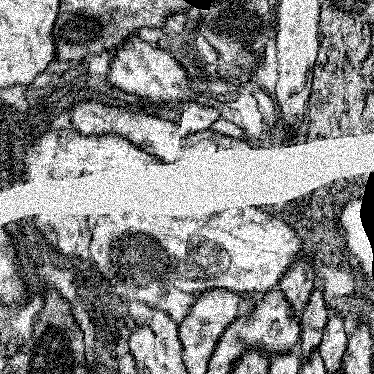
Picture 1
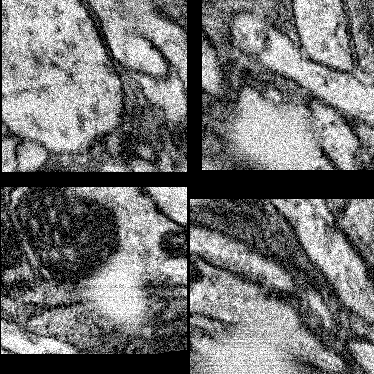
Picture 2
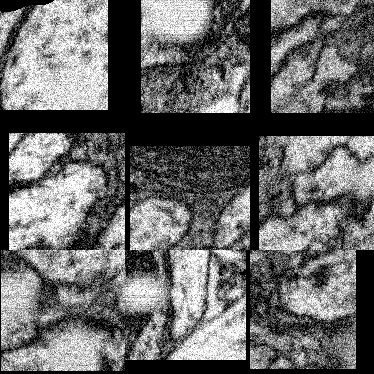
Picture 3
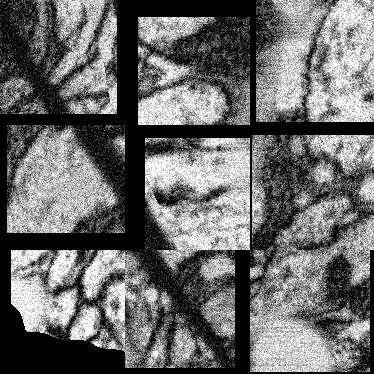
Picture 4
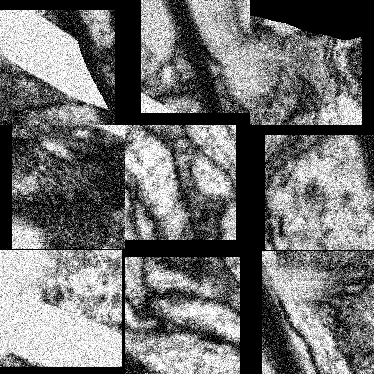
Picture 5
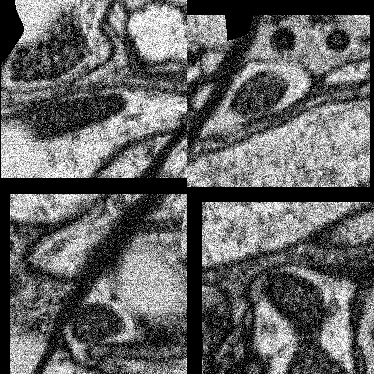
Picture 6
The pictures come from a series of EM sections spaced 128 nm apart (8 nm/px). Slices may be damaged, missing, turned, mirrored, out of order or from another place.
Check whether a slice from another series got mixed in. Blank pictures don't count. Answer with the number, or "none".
6

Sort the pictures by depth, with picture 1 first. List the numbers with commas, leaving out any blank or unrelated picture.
1, 4, 3, 2, 5

